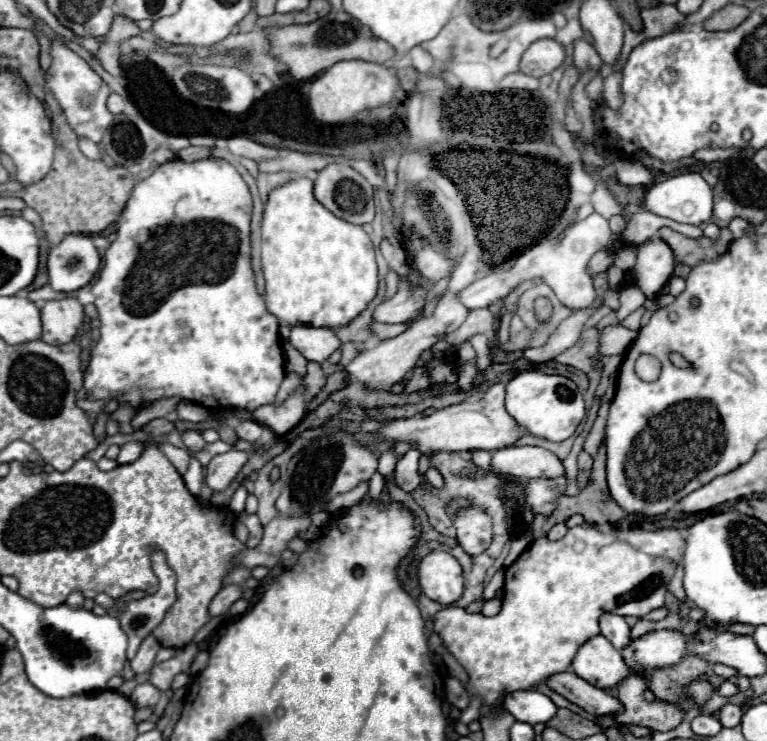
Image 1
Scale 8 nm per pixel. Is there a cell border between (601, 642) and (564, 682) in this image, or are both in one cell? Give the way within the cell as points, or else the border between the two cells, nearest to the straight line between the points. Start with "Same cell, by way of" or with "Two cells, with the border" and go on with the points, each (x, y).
Two cells, with the border (571, 670), (578, 677), (588, 681), (590, 685), (598, 686), (600, 689), (610, 692)

